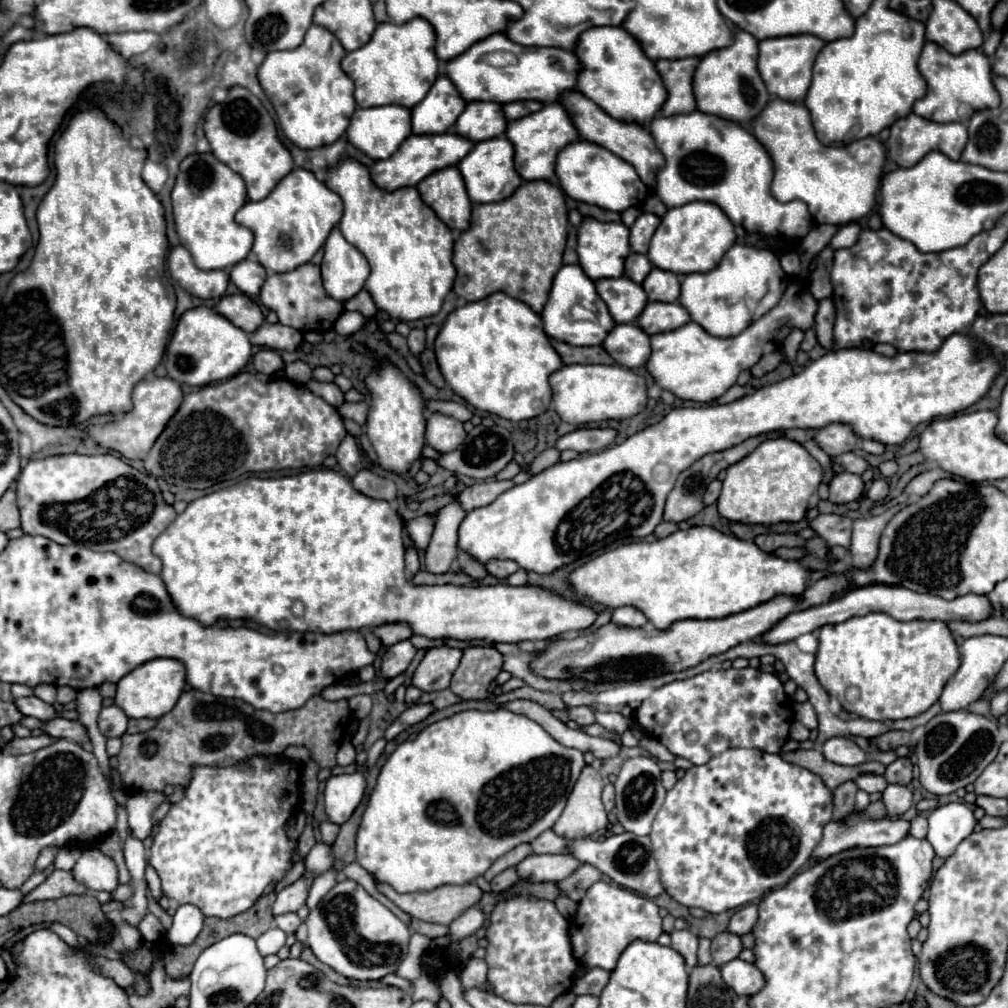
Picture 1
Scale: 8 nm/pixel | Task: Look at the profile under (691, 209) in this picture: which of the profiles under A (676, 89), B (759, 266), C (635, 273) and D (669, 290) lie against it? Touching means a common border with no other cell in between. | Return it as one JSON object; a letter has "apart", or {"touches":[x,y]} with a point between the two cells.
{"A":"apart","B":{"touches":[715,267]},"C":{"touches":[649,260]},"D":{"touches":[667,270]}}

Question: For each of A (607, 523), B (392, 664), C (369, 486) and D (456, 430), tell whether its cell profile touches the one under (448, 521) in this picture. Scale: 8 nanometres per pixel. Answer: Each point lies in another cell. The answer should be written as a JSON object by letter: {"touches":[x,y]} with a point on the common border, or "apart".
{"A":{"touches":[458,530]},"B":"apart","C":"apart","D":"apart"}

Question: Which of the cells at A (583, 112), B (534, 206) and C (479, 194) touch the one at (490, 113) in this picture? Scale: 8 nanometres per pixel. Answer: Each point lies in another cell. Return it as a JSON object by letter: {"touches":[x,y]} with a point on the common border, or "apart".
{"A":"apart","B":"apart","C":{"touches":[489,138]}}

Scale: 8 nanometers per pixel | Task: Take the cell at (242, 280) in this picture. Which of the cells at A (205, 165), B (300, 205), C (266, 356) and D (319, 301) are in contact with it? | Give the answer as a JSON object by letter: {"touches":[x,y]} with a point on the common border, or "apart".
{"A":{"touches":[239,262]},"B":{"touches":[259,263]},"C":"apart","D":{"touches":[262,284]}}

